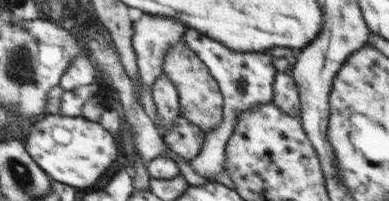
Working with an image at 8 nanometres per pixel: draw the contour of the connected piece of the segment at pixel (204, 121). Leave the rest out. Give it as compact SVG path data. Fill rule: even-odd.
M183 39L167 51L165 59L163 59L162 74L167 75L170 82L175 85L179 94L181 115L187 121L202 131L211 131L211 129L219 127L219 123L223 119L222 107L224 103L220 88L207 70L207 65L187 47Z

